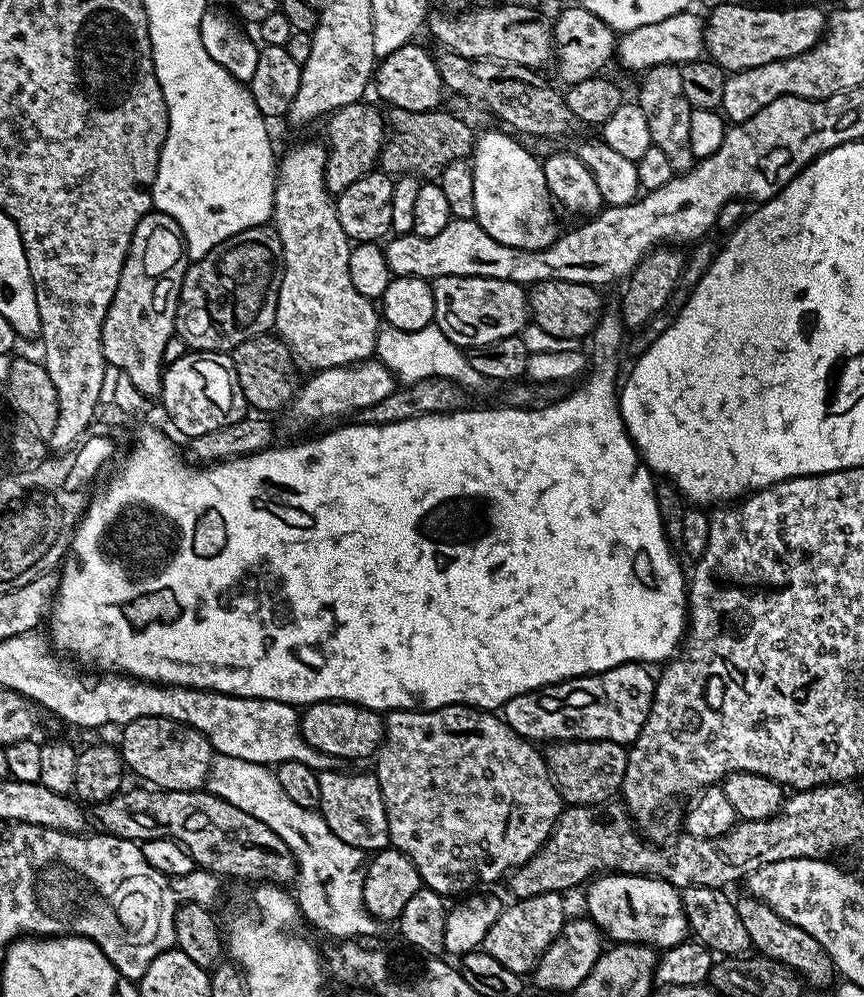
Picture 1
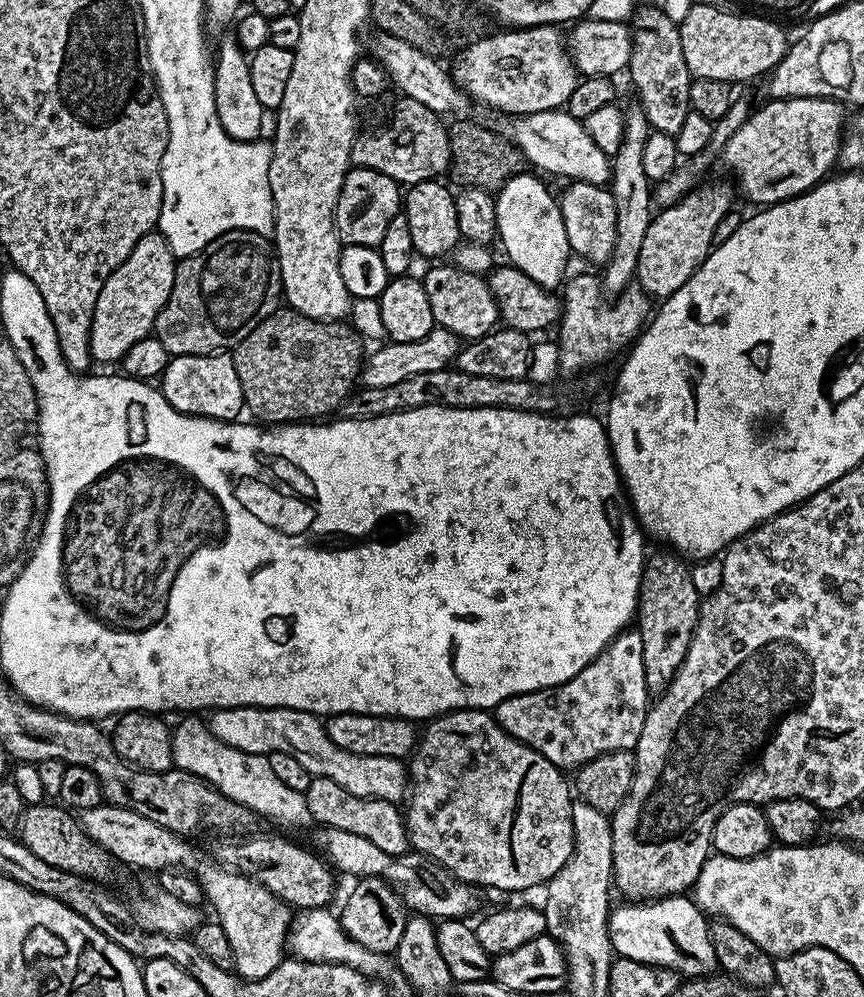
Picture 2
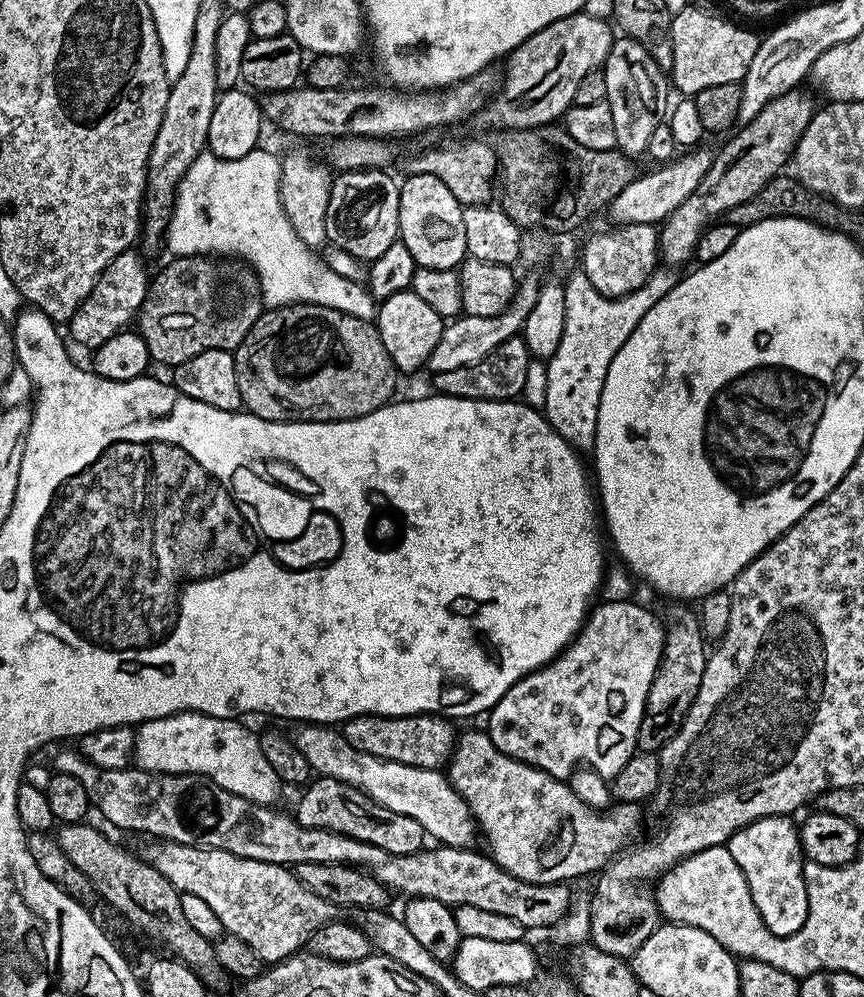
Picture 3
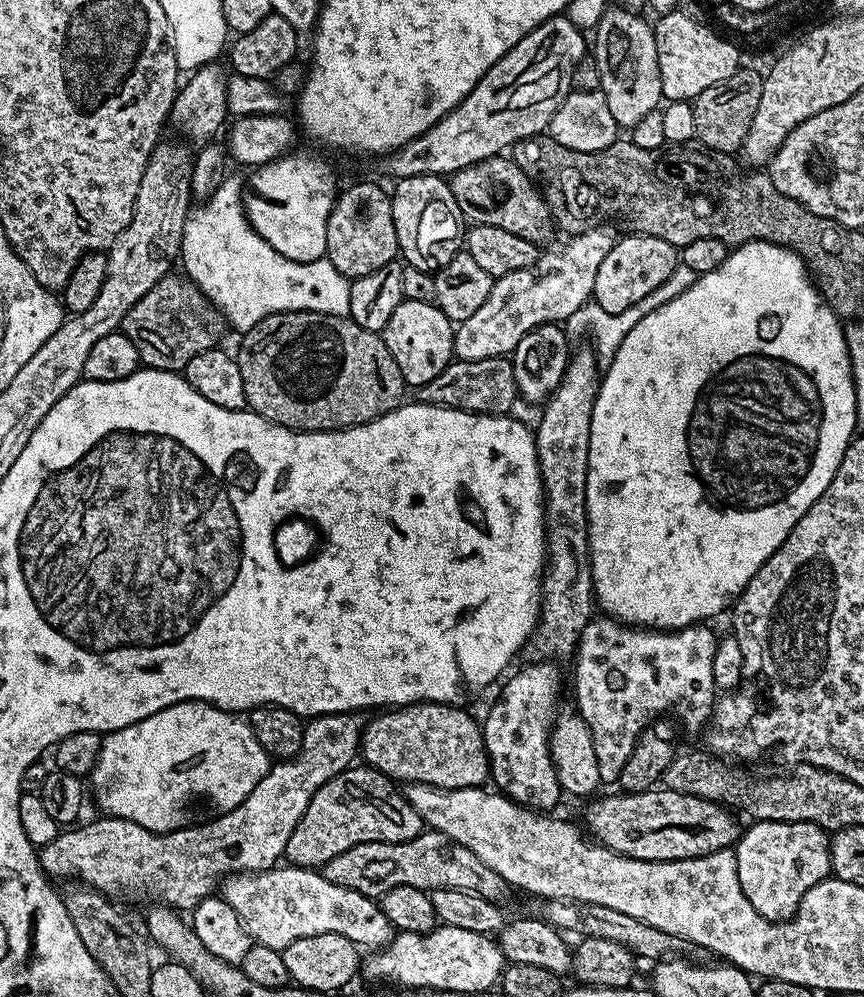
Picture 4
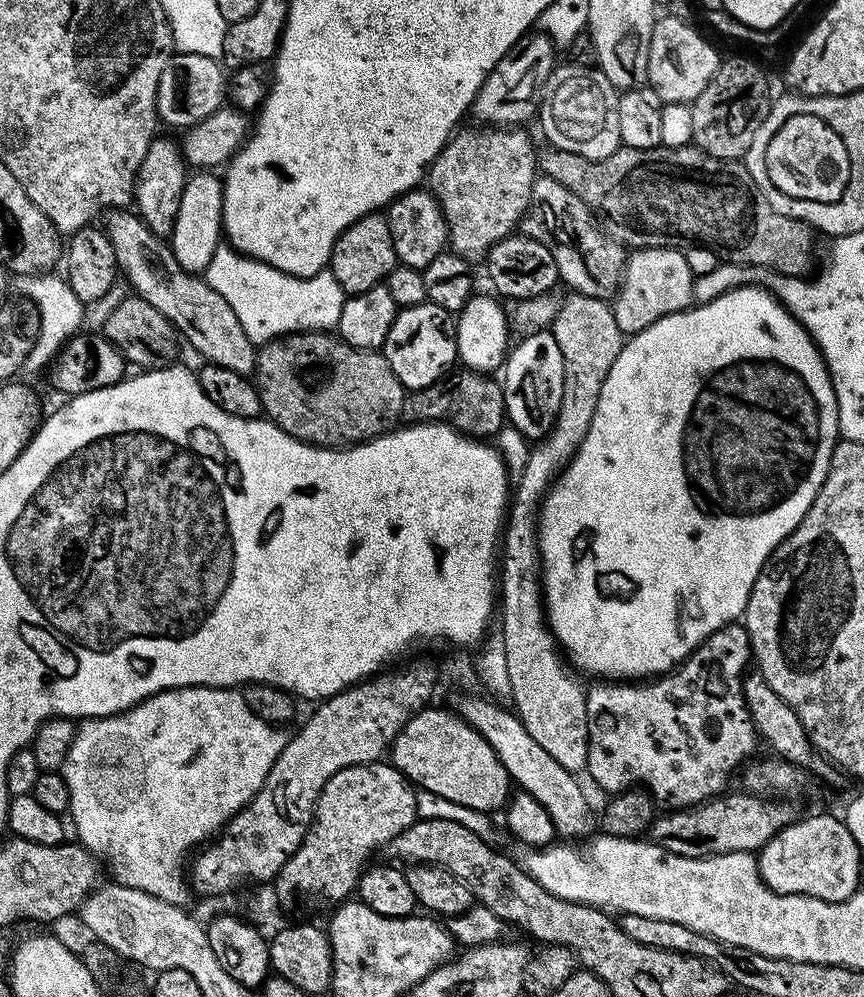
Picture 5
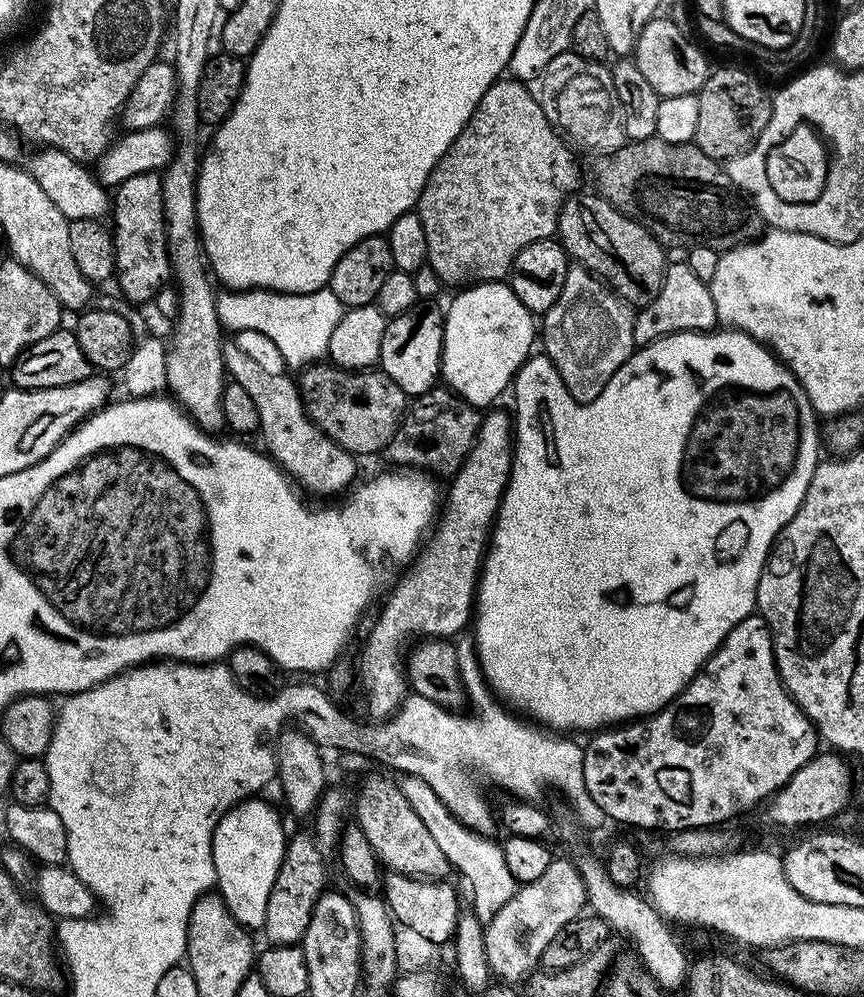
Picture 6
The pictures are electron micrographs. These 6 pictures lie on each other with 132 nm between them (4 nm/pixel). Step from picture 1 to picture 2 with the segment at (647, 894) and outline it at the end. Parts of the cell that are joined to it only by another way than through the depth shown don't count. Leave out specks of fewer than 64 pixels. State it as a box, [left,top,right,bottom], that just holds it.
[608,894,717,978]

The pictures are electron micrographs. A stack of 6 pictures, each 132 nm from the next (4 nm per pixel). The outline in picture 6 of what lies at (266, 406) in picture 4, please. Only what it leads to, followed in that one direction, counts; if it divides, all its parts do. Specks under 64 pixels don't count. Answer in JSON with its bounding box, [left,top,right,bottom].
[298,362,410,458]

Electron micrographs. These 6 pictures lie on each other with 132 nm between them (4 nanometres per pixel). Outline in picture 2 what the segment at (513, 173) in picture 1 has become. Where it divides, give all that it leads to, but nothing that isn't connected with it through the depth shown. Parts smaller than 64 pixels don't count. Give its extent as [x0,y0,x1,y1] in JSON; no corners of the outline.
[496,172,572,291]

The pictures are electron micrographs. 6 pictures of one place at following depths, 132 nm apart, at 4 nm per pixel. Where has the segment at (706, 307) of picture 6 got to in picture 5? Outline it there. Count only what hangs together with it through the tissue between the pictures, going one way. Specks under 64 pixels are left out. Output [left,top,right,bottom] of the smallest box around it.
[610,247,694,334]

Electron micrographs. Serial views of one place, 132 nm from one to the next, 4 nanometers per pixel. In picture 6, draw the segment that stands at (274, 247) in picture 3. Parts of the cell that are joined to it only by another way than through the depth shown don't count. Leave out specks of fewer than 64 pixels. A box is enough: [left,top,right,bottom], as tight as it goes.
[216,290,342,370]

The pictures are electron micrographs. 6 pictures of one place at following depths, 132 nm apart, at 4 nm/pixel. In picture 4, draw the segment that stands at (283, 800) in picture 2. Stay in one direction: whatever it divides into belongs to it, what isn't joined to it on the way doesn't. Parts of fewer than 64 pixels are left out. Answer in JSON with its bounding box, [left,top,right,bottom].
[90,700,270,832]

